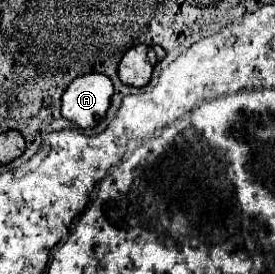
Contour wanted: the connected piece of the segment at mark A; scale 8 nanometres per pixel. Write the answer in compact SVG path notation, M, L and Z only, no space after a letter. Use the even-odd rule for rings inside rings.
M82 75L62 95L62 117L82 129L94 127L106 115L112 93L112 81L106 75Z

